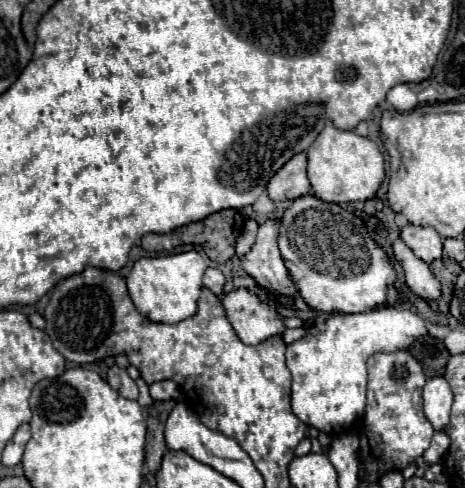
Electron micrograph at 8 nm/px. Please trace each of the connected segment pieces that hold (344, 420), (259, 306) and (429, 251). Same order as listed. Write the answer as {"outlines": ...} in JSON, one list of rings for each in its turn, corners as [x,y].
{"outlines":[[[[382,308],[364,314],[330,314],[328,320],[314,324],[306,330],[306,336],[288,344],[286,366],[292,374],[292,412],[308,426],[338,434],[346,430],[354,420],[362,418],[366,404],[366,360],[376,352],[406,350],[414,340],[424,336],[426,322],[420,314],[404,308]]],[[[232,290],[222,296],[228,322],[244,344],[260,344],[274,334],[282,334],[282,318],[248,290]]],[[[408,224],[400,230],[400,238],[420,260],[428,264],[442,258],[442,238],[430,226],[424,228],[424,226]]]]}

